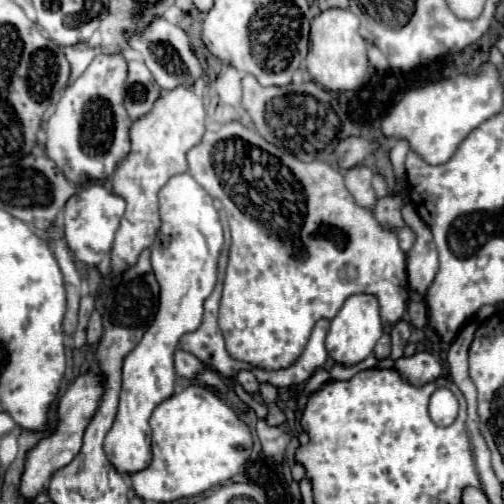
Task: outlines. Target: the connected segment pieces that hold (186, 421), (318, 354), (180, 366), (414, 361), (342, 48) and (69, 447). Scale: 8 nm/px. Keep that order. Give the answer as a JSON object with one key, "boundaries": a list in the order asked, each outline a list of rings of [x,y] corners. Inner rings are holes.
{"boundaries":[[[[188,386],[182,392],[158,404],[150,416],[150,428],[152,428],[152,462],[148,468],[130,474],[132,490],[142,500],[172,502],[176,498],[202,494],[212,486],[230,480],[238,472],[238,468],[248,460],[252,450],[252,436],[246,424],[224,400],[220,400],[212,390],[204,386]]],[[[318,320],[312,336],[302,352],[302,356],[288,368],[282,370],[260,370],[254,368],[254,374],[258,378],[258,382],[270,382],[276,388],[296,388],[300,384],[304,384],[316,370],[320,370],[328,358],[328,352],[324,348],[324,338],[328,334],[330,322],[328,320]]],[[[179,349],[174,353],[174,368],[178,376],[184,376],[188,380],[194,380],[200,372],[206,370],[204,362],[200,362],[196,356]]],[[[418,352],[418,354],[408,356],[408,358],[402,356],[400,360],[396,360],[394,368],[412,386],[424,386],[424,384],[434,382],[442,376],[440,362],[428,352]]],[[[330,8],[312,20],[310,26],[310,46],[306,56],[306,66],[314,82],[332,92],[356,90],[368,70],[366,40],[358,34],[360,18],[350,10]]],[[[88,372],[86,376],[76,378],[72,382],[72,386],[60,396],[58,408],[56,408],[58,424],[56,424],[54,432],[50,432],[50,436],[44,436],[42,440],[38,440],[38,444],[26,452],[24,472],[22,472],[22,478],[20,478],[20,496],[24,500],[30,500],[30,502],[36,500],[36,496],[44,490],[44,486],[48,484],[52,474],[56,470],[64,468],[66,464],[70,464],[72,458],[80,452],[84,430],[86,430],[88,422],[92,420],[94,412],[98,410],[102,390],[104,390],[102,388],[102,378],[96,372]]]]}

